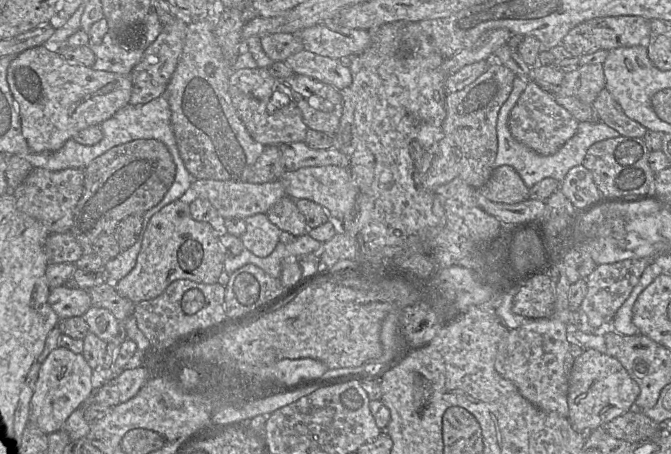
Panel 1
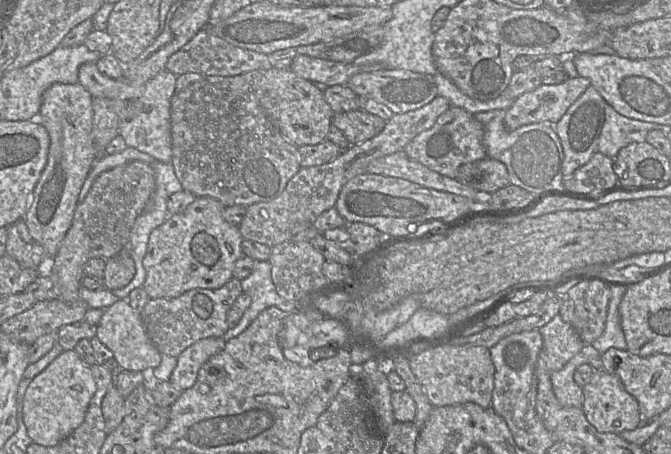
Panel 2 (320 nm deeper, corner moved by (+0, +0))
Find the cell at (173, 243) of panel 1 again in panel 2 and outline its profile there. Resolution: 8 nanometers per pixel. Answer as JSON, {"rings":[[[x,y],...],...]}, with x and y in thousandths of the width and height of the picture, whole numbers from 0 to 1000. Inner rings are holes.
{"rings":[[[292,434],[271,467],[253,474],[225,511],[213,570],[218,615],[212,630],[224,659],[259,656],[288,634],[323,637],[347,610],[350,577],[364,562],[359,548],[364,524],[355,498],[340,491],[331,478],[334,456],[319,436]]]}

